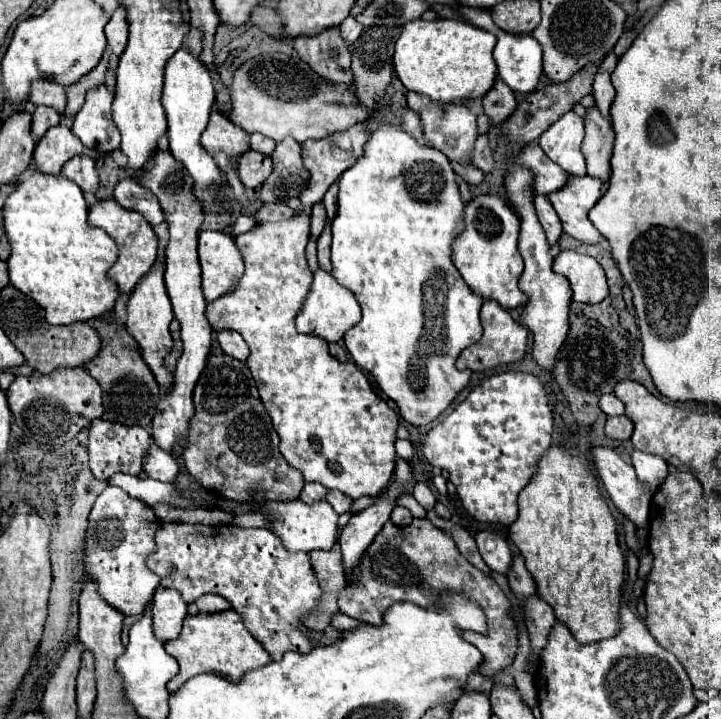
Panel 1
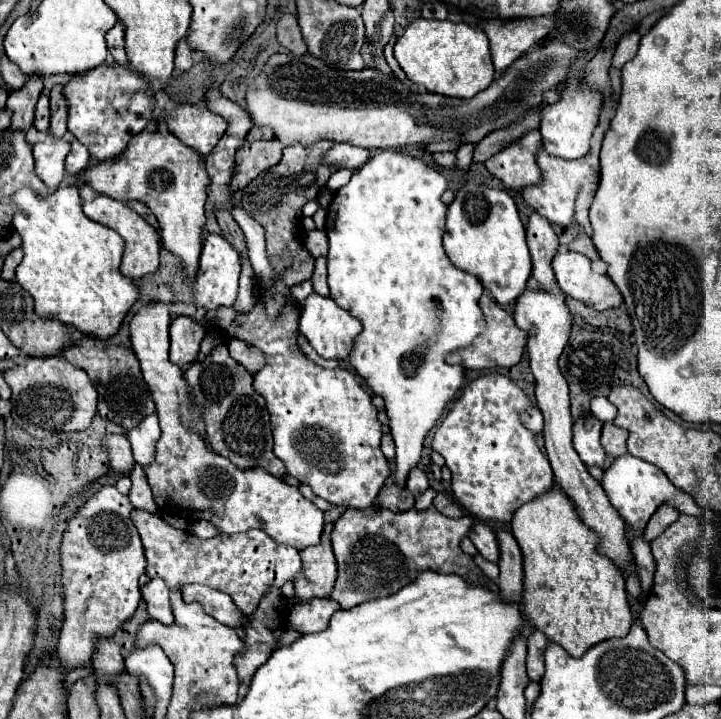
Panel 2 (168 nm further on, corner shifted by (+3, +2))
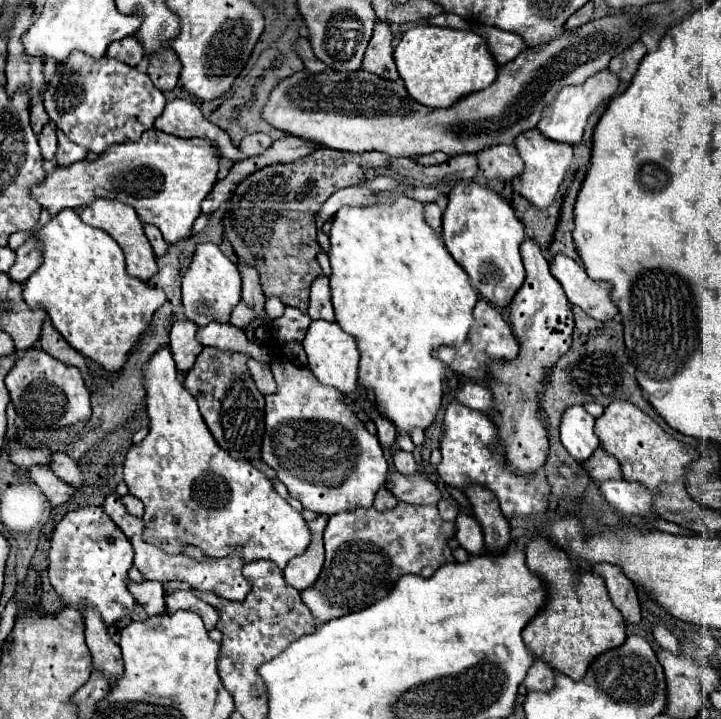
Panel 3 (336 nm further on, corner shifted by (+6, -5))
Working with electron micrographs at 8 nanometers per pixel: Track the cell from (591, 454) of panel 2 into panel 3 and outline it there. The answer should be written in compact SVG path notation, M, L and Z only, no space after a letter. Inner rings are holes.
M568 407L560 423L560 439L566 451L578 461L586 461L598 447L600 441L594 433L594 417L584 407Z

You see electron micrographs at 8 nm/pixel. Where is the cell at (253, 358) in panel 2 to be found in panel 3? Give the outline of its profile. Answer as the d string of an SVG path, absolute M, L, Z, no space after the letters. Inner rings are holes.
M250 359L248 361L248 367L250 367L250 373L252 373L252 379L256 383L256 387L262 391L262 395L270 395L276 391L276 381L272 377L272 371L268 365L256 361L256 359Z

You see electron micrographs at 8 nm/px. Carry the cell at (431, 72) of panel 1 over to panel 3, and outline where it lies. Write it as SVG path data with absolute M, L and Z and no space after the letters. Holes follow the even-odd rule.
M416 25L410 31L406 31L394 51L394 61L396 61L400 77L406 83L408 95L416 99L420 105L426 105L432 109L448 107L456 103L460 97L486 89L496 79L496 73L498 73L496 61L492 53L488 51L486 39L482 39L480 35L468 29L450 29L450 27L434 27L434 25Z

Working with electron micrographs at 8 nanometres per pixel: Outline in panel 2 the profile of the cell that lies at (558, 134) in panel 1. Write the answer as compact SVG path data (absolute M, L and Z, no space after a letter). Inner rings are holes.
M569 80L567 88L561 90L561 100L557 104L547 104L543 108L541 116L541 136L543 136L543 148L551 156L559 156L563 160L577 160L583 158L589 152L589 140L599 120L599 108L601 108L601 96L597 92L591 92L581 84L581 80Z

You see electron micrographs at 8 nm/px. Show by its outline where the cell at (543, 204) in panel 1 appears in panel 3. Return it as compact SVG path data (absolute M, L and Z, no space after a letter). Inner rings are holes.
M526 239L520 253L526 267L526 279L510 303L510 325L520 343L520 355L512 363L492 363L492 375L488 375L486 385L494 399L492 421L500 431L500 447L504 447L504 455L508 455L508 465L518 475L530 475L542 469L548 459L548 431L538 413L540 395L548 385L548 371L552 371L560 355L566 355L572 343L574 319L566 293L550 275L542 249L532 239Z

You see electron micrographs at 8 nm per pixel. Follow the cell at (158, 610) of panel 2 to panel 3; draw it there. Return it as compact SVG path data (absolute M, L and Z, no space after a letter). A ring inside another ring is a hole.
M128 581L128 591L134 595L134 599L146 609L148 615L162 615L166 611L164 601L164 587L156 581Z

